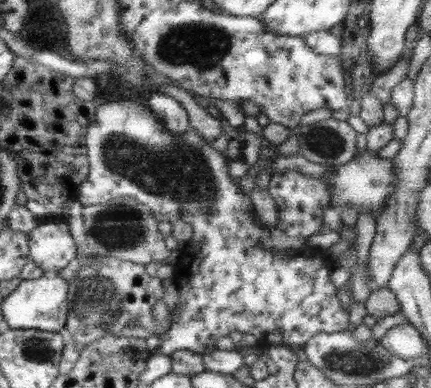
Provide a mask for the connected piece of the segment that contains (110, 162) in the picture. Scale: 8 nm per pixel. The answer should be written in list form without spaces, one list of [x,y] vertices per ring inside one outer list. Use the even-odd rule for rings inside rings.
[[[118,96],[112,101],[106,102],[96,108],[96,114],[94,122],[88,126],[88,140],[85,140],[88,152],[88,162],[90,162],[90,174],[84,182],[84,186],[80,186],[80,196],[78,201],[82,206],[95,205],[105,203],[108,201],[116,200],[120,197],[132,197],[148,206],[148,210],[152,211],[152,215],[156,218],[157,222],[176,222],[179,220],[185,223],[191,224],[194,229],[194,237],[192,238],[192,246],[196,246],[196,250],[187,250],[185,247],[181,248],[182,254],[178,259],[178,263],[175,266],[174,280],[176,287],[180,291],[180,305],[178,309],[173,311],[172,324],[170,328],[160,334],[159,347],[152,353],[162,355],[172,355],[173,352],[178,350],[191,350],[195,354],[202,356],[211,354],[214,352],[216,342],[222,336],[230,336],[234,333],[247,333],[255,335],[260,341],[269,340],[275,344],[283,344],[285,347],[291,347],[292,352],[297,356],[300,354],[300,348],[304,346],[304,343],[308,339],[312,338],[319,332],[338,332],[340,330],[346,330],[350,326],[349,311],[342,307],[337,297],[336,286],[330,280],[330,274],[333,268],[337,267],[337,263],[330,260],[322,252],[309,248],[307,245],[308,237],[316,235],[322,232],[323,216],[324,212],[332,206],[332,200],[326,189],[326,184],[316,177],[310,177],[308,175],[300,174],[296,170],[283,170],[278,174],[273,173],[268,183],[268,193],[276,201],[279,222],[277,226],[270,231],[261,224],[258,224],[259,219],[253,209],[253,203],[245,194],[242,194],[238,183],[234,183],[234,180],[230,178],[230,172],[228,172],[228,162],[224,158],[224,152],[218,152],[212,147],[212,143],[196,134],[196,131],[192,128],[186,130],[184,134],[180,136],[172,136],[164,124],[156,118],[156,114],[152,112],[152,108],[148,104],[142,104],[136,100],[130,100]]]

